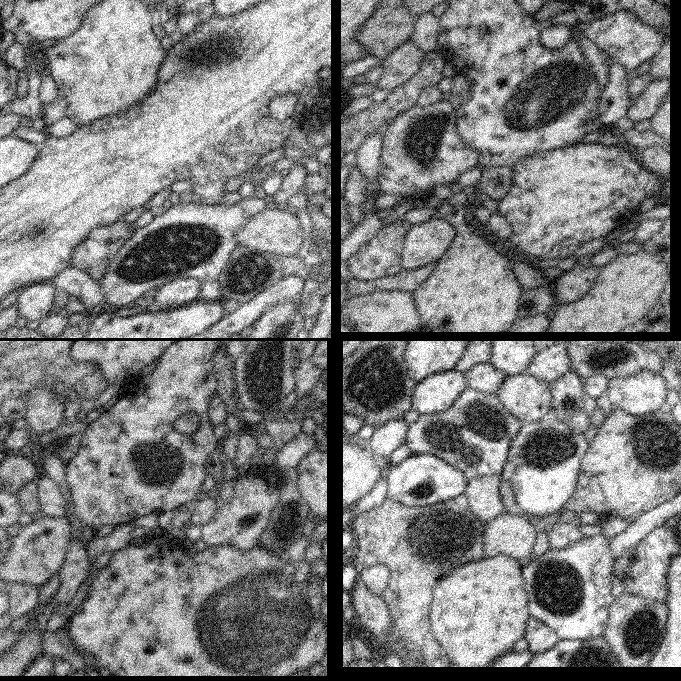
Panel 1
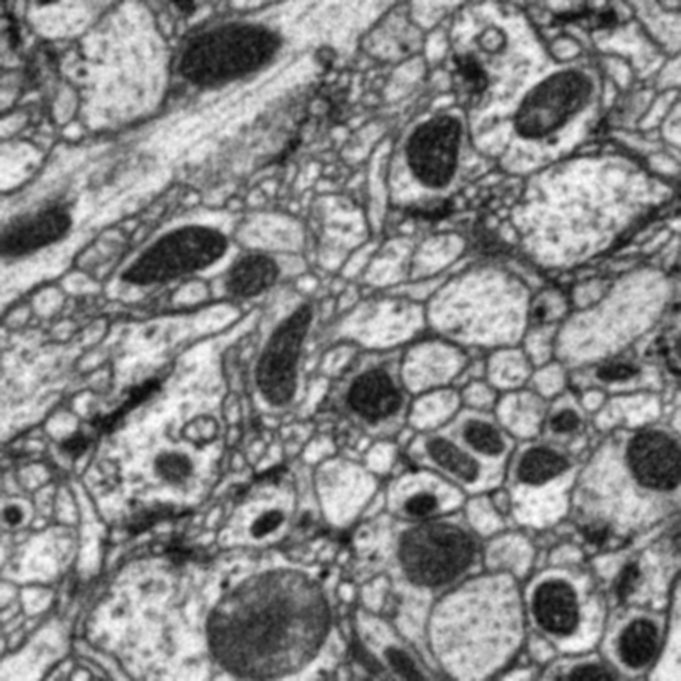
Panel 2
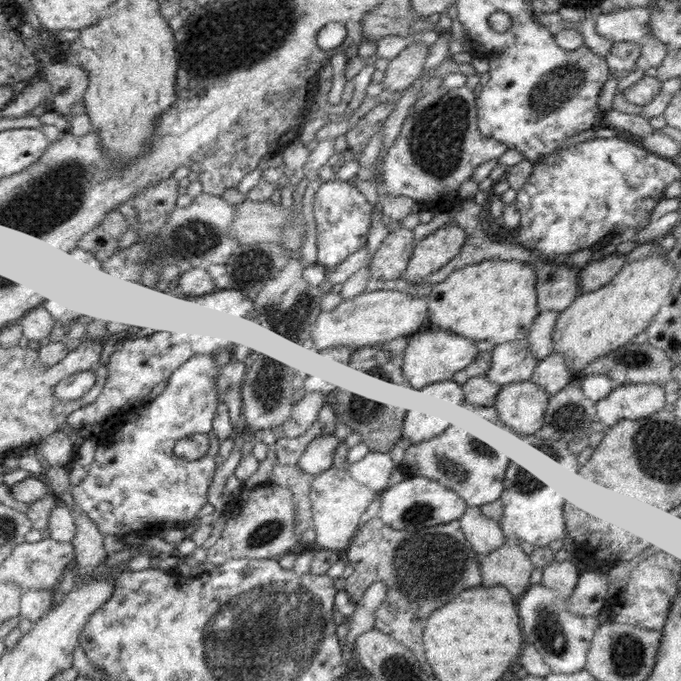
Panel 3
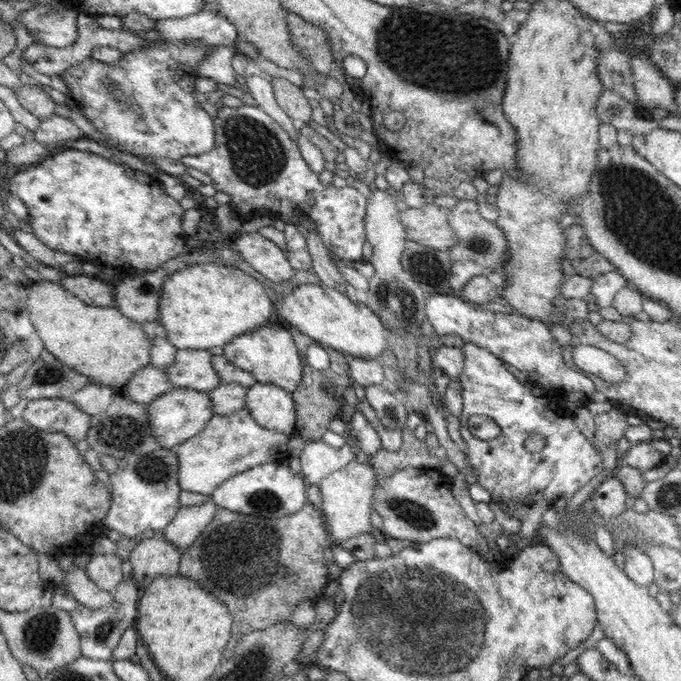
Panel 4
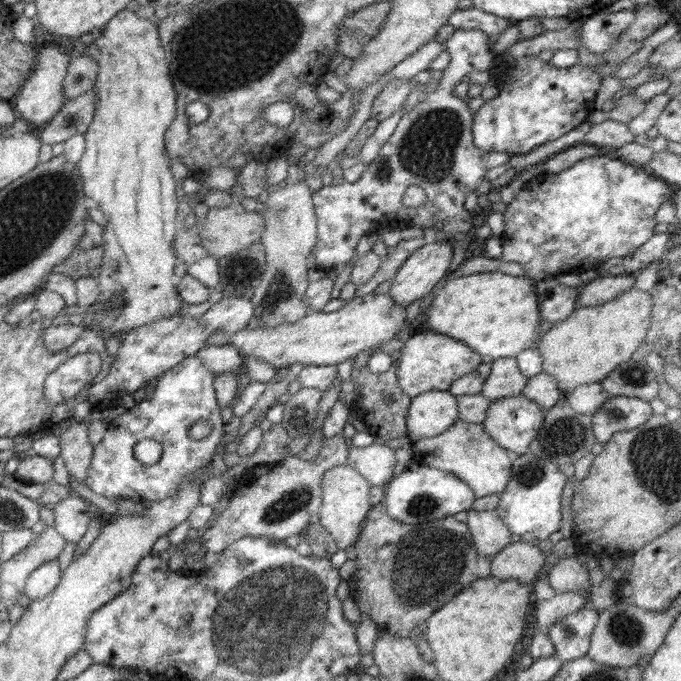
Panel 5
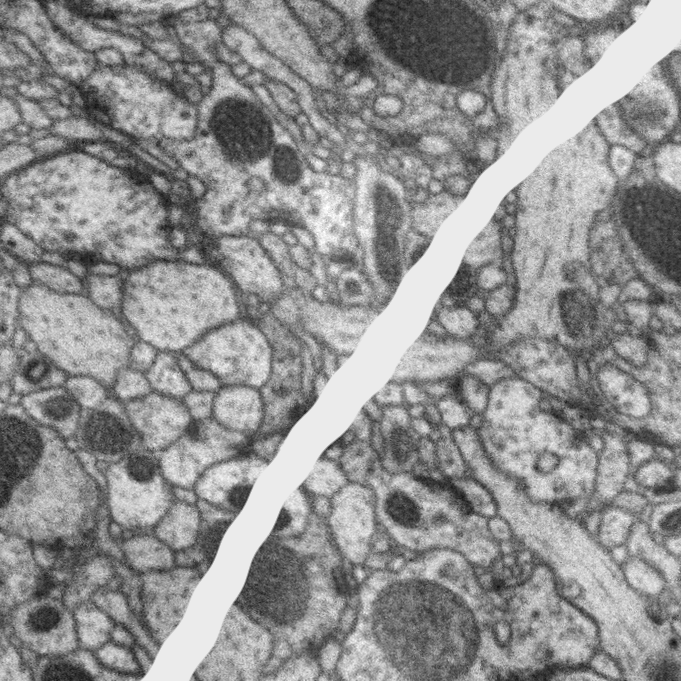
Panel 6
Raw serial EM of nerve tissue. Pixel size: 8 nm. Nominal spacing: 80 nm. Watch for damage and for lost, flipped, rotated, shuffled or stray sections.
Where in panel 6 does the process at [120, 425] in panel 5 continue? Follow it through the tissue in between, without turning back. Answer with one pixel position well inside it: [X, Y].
[515, 433]

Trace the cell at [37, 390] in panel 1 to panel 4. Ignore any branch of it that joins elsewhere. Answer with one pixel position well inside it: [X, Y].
[611, 425]

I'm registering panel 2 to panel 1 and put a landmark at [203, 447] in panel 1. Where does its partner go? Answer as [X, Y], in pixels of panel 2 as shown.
[217, 452]

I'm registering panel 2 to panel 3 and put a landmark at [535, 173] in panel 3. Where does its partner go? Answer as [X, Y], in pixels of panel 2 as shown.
[528, 189]

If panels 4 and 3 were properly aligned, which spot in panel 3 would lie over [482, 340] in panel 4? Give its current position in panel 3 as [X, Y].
[186, 358]

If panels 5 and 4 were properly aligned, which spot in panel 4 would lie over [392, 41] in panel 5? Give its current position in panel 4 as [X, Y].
[291, 53]

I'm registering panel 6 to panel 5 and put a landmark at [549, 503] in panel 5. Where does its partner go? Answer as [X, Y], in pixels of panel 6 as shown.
[120, 494]

